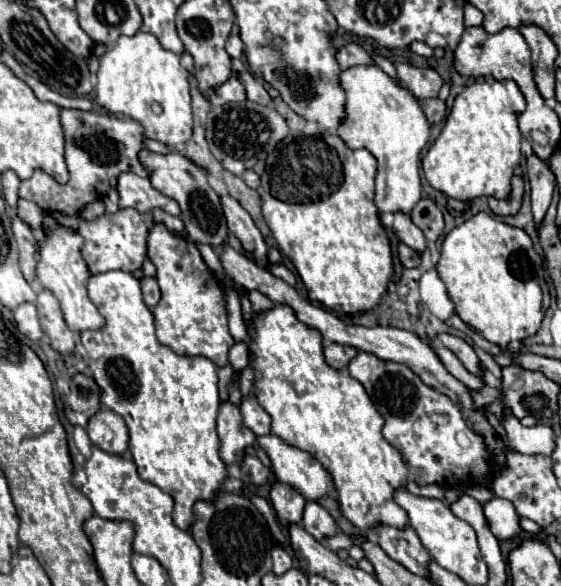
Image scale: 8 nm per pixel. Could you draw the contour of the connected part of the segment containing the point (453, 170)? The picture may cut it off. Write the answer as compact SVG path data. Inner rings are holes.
M483 81L465 87L455 97L441 135L423 157L423 173L429 185L459 201L483 195L495 199L509 197L509 181L521 161L517 113L523 109L525 99L515 81Z

